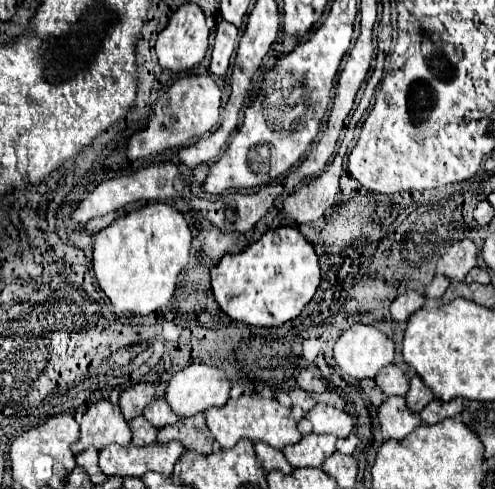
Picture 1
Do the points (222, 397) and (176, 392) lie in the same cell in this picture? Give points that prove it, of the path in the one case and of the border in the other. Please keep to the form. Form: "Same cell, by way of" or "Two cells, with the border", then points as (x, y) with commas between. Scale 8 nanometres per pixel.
Same cell, by way of (201, 388)

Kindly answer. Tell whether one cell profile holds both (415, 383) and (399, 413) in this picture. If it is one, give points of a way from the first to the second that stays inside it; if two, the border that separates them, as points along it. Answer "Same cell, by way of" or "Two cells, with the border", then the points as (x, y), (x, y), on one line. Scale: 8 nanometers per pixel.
Two cells, with the border (405, 396), (408, 408), (413, 413), (419, 415)

